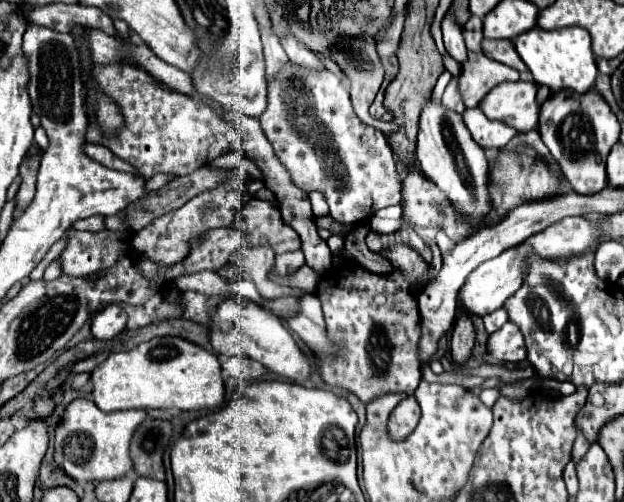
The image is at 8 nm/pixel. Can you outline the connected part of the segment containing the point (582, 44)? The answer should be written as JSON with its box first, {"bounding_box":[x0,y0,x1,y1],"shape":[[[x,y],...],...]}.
{"bounding_box":[512,26,598,92],"shape":[[[534,26],[528,30],[528,34],[520,34],[512,40],[518,56],[532,72],[532,78],[538,86],[548,86],[552,92],[558,90],[574,90],[574,92],[586,92],[594,86],[594,80],[598,76],[596,58],[592,54],[590,34],[588,30],[580,26],[568,26],[558,30],[542,30]]]}

